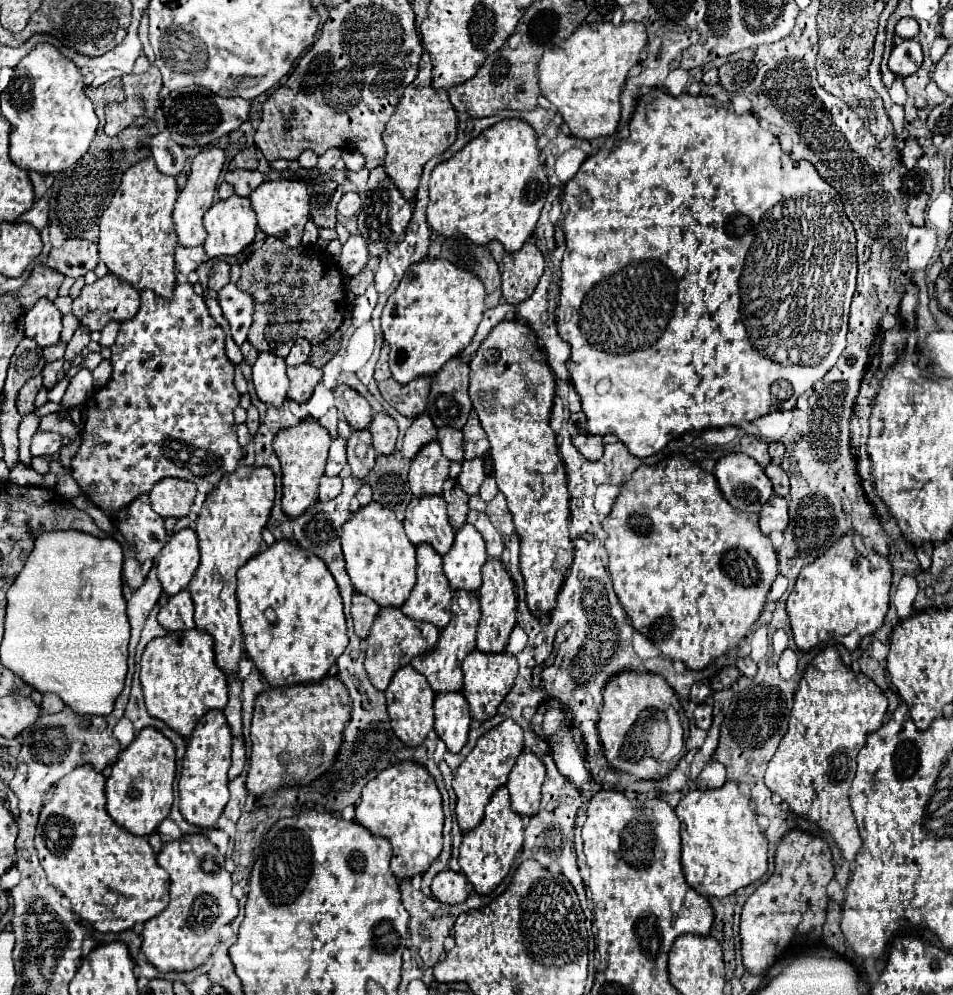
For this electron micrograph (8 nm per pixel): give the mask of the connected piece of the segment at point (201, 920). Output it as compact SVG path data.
M198 833L166 843L158 863L170 875L170 905L144 923L142 953L160 973L198 969L220 941L220 927L238 915L238 899L232 895L232 877L224 867L224 855Z

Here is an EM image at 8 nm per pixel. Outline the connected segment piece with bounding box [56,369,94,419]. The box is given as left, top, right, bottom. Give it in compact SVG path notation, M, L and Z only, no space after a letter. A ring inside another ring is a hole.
M82 369L82 371L78 371L74 377L72 377L72 381L70 381L70 387L68 387L68 391L64 393L64 397L62 397L62 401L60 401L60 407L62 407L62 411L60 413L56 413L60 419L66 419L68 417L68 409L72 409L74 405L80 405L80 403L84 403L90 395L92 395L92 391L94 391L94 383L92 383L92 373L88 371L88 369Z

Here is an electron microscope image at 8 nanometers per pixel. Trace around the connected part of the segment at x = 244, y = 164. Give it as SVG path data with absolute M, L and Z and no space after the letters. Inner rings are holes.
M250 147L250 149L240 151L240 153L230 161L230 169L256 169L256 167L258 167L256 147Z

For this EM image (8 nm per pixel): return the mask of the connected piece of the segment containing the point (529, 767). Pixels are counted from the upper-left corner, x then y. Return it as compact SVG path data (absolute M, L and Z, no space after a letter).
M522 753L510 771L508 791L512 809L522 817L532 817L540 811L540 787L546 775L544 763L534 753Z

